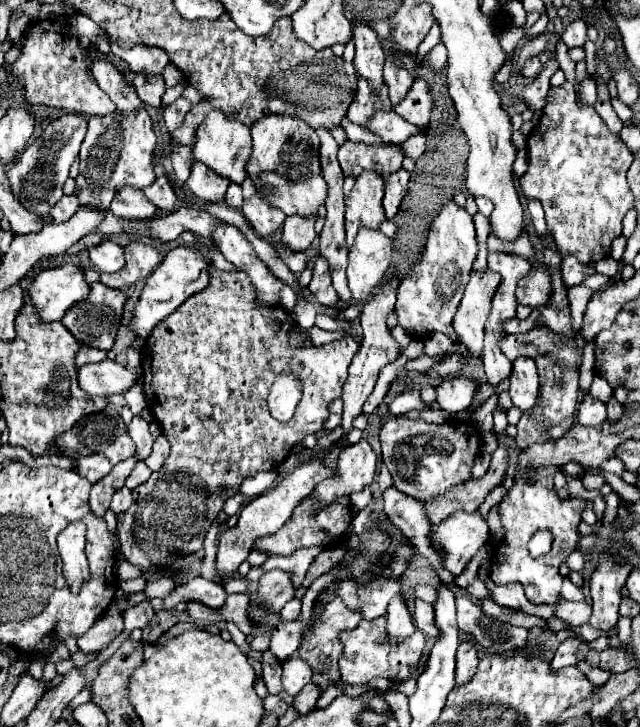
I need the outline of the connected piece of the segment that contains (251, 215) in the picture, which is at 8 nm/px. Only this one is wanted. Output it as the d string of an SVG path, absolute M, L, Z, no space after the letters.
M254 195L252 199L244 201L242 213L260 237L270 237L272 233L276 233L286 219L284 213L280 213L278 209L272 209L260 195Z

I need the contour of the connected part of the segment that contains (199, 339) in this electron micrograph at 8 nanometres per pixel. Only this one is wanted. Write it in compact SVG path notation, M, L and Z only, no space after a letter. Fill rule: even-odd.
M212 267L212 273L210 273L210 285L202 291L202 293L196 293L192 295L184 305L180 305L180 309L176 309L176 313L168 315L166 319L162 319L152 335L146 339L144 347L142 347L142 371L144 371L144 393L146 393L146 401L148 401L148 409L152 411L154 419L160 423L162 427L162 433L166 435L166 439L170 441L172 445L172 455L168 457L168 463L150 475L150 479L146 483L142 483L140 487L136 487L132 493L134 493L134 503L132 507L118 517L118 537L120 537L120 543L122 543L122 553L126 557L126 561L130 561L132 565L136 565L142 573L158 573L162 569L166 569L166 565L170 565L174 559L178 557L184 557L184 553L196 553L196 549L202 549L202 543L204 543L204 537L212 525L212 521L204 519L204 517L168 517L168 521L162 521L162 515L218 515L218 511L222 511L224 507L224 497L232 497L238 493L238 487L240 483L248 477L248 475L254 475L258 471L272 471L276 469L280 463L282 463L282 455L284 459L290 455L292 447L296 443L300 443L308 433L316 433L316 431L322 431L322 421L330 415L328 413L328 403L338 399L340 393L342 393L342 385L344 385L344 377L348 375L348 365L352 361L352 357L356 355L358 351L358 343L354 341L354 337L346 335L334 343L328 343L328 345L318 345L314 349L302 349L302 347L292 347L288 337L290 333L294 331L296 327L296 321L290 317L290 311L286 311L282 305L274 305L274 307L258 307L256 303L256 287L252 285L252 281L248 279L246 273L242 271L232 271L232 273L226 273L226 271L218 271ZM280 369L292 369L294 373L302 375L302 385L304 385L304 393L302 393L302 401L294 413L294 417L284 425L284 423L278 423L266 409L266 393L268 393L268 385L272 383L272 377L276 377L276 373L280 373Z

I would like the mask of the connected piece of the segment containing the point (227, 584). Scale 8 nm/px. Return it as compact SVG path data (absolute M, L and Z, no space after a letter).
M227 579L222 583L222 586L225 588L227 594L245 594L248 592L248 582L246 579Z

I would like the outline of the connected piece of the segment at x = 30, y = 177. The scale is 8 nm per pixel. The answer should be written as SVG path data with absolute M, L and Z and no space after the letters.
M62 115L54 121L48 121L40 133L40 137L34 139L32 147L28 147L20 161L12 165L8 171L8 181L12 185L12 191L20 201L24 201L26 209L32 209L34 213L46 215L48 209L56 205L62 197L62 185L68 179L68 169L72 161L78 157L80 143L86 135L86 121L82 115Z

